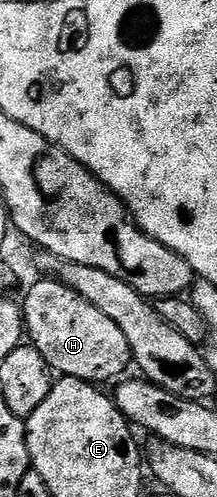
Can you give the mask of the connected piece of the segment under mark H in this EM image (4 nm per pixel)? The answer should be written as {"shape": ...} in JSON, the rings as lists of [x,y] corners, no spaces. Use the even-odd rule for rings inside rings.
{"shape":[[[45,279],[49,281],[37,281],[34,283],[33,286],[29,289],[29,294],[26,295],[25,301],[23,300],[23,316],[25,318],[25,333],[27,334],[28,340],[31,342],[31,344],[37,348],[39,351],[39,355],[43,355],[43,359],[47,359],[47,363],[49,364],[49,368],[53,370],[54,374],[60,375],[61,377],[74,377],[75,379],[79,379],[80,381],[91,381],[94,383],[102,383],[101,381],[109,381],[112,379],[112,377],[120,378],[122,375],[120,373],[125,373],[128,371],[128,369],[131,369],[131,362],[133,360],[133,356],[131,355],[131,347],[127,343],[127,338],[124,337],[123,331],[119,331],[119,323],[114,323],[112,319],[107,319],[107,315],[103,315],[103,311],[99,311],[99,307],[91,307],[91,303],[87,303],[87,299],[83,299],[81,296],[76,293],[71,287],[67,287],[62,283],[60,279]]]}

